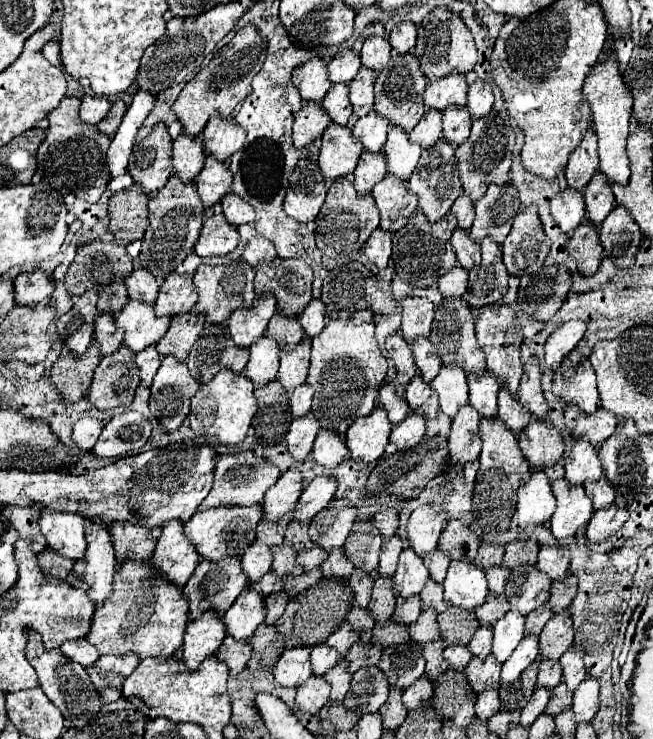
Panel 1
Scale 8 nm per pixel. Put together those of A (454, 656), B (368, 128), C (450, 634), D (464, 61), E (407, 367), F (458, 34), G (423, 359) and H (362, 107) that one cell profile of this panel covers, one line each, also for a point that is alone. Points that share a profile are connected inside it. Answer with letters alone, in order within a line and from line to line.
A
B
C
D F
E
G
H

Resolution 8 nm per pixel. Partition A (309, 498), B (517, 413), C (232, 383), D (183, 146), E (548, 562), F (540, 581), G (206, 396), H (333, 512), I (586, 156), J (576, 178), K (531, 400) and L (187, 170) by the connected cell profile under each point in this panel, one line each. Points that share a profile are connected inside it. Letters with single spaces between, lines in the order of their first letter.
A
B
C G
D L
E
F
H
I J
K

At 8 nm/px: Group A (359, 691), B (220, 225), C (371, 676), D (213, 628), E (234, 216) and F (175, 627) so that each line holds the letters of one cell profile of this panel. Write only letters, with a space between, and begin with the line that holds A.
A C
B
D
E
F

